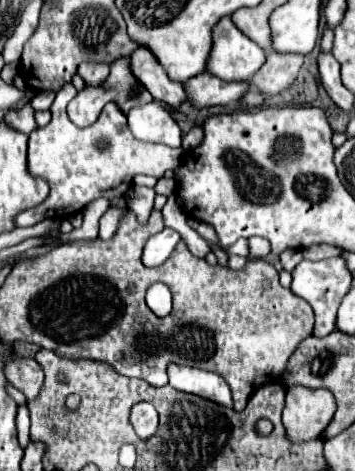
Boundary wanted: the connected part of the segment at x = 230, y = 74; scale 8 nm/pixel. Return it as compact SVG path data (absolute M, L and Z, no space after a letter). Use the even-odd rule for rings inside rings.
M223 17L213 27L213 49L207 71L223 81L247 81L265 63L265 51L243 35L231 17Z

